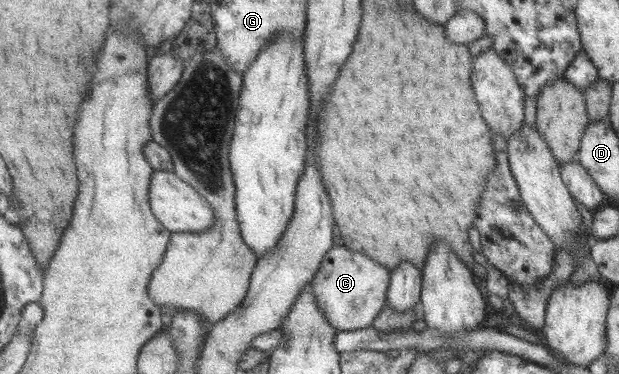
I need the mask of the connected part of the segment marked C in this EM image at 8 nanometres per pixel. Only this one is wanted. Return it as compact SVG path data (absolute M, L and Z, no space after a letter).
M332 246L311 280L316 304L324 313L328 325L336 331L371 327L376 316L387 306L386 293L391 272L392 270L378 264L362 252L352 252L345 246Z

